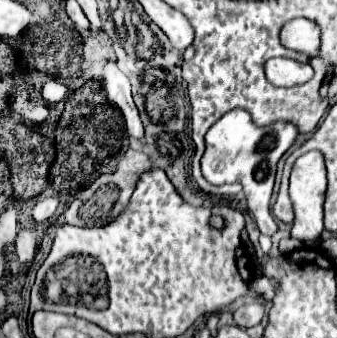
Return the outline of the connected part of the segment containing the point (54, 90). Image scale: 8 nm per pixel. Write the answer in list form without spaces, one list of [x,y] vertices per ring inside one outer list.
[[[60,79],[48,81],[48,83],[44,85],[44,89],[42,89],[42,97],[44,97],[44,101],[46,101],[48,105],[62,101],[62,99],[66,97],[66,93],[68,93],[68,87],[66,87]]]

